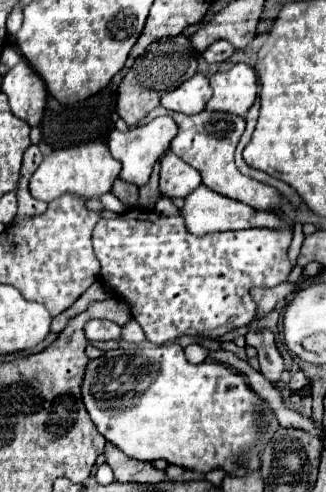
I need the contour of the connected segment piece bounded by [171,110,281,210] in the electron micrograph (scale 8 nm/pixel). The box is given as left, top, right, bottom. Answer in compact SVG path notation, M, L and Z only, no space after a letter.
M207 110L193 116L173 112L171 116L179 126L179 134L171 140L171 150L189 166L199 170L201 180L209 190L223 194L231 200L243 202L247 206L253 206L257 210L273 210L279 206L281 194L273 186L267 186L249 176L243 176L235 166L235 160L233 160L235 146L245 130L245 120L241 116L227 114L227 112L207 112Z

